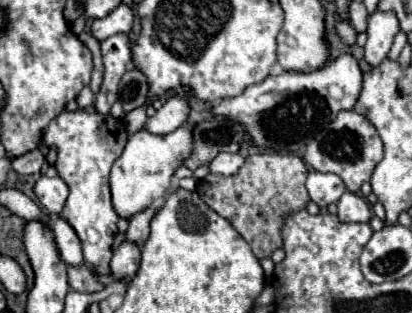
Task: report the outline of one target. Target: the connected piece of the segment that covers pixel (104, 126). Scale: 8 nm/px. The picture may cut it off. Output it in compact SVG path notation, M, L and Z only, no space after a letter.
M89 110L61 112L57 118L51 120L43 136L43 142L47 146L57 148L55 168L69 186L69 198L65 202L61 216L77 232L83 246L85 264L91 266L95 276L111 276L109 270L109 262L113 256L111 246L115 240L119 214L115 212L111 202L109 170L113 162L121 156L127 138L129 132L123 120L117 120L111 114L97 114Z

